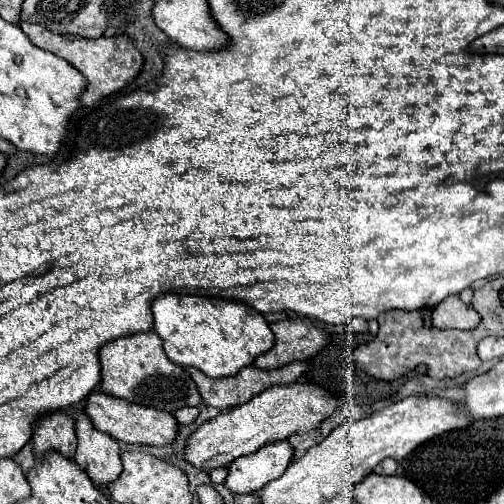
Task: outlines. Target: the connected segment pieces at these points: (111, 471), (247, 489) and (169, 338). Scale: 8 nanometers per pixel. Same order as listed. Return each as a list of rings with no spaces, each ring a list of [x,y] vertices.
[[[85,412],[77,414],[75,430],[79,440],[75,450],[75,462],[79,464],[79,468],[85,470],[85,474],[97,488],[107,488],[111,482],[115,482],[115,478],[119,478],[123,470],[117,440],[109,434],[95,430]]]
[[[287,440],[267,444],[251,456],[241,456],[227,466],[225,486],[233,494],[253,494],[267,482],[279,478],[293,456],[293,448]]]
[[[169,292],[155,298],[151,310],[155,316],[153,330],[161,336],[167,358],[179,366],[199,368],[211,378],[237,374],[257,356],[265,354],[275,342],[265,318],[237,300],[181,296]]]

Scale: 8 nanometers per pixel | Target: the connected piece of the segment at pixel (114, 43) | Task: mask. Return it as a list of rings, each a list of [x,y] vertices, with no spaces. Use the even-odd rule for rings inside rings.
[[[27,22],[21,24],[21,30],[29,36],[29,40],[35,46],[53,52],[59,58],[65,58],[71,66],[75,66],[87,78],[87,86],[79,96],[83,106],[95,106],[101,98],[121,90],[125,84],[129,84],[139,74],[139,70],[143,66],[143,56],[133,48],[131,40],[123,34],[115,34],[111,38],[101,36],[97,40],[85,40],[85,38],[69,40],[69,38],[63,38],[63,36],[57,36],[57,34],[45,30],[39,24],[27,24]]]

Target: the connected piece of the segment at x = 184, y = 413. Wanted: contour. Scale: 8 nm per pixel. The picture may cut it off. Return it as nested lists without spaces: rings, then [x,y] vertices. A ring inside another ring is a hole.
[[[181,408],[181,410],[177,410],[173,416],[175,416],[175,420],[177,420],[179,424],[191,424],[191,422],[197,418],[197,414],[199,414],[197,408]]]

